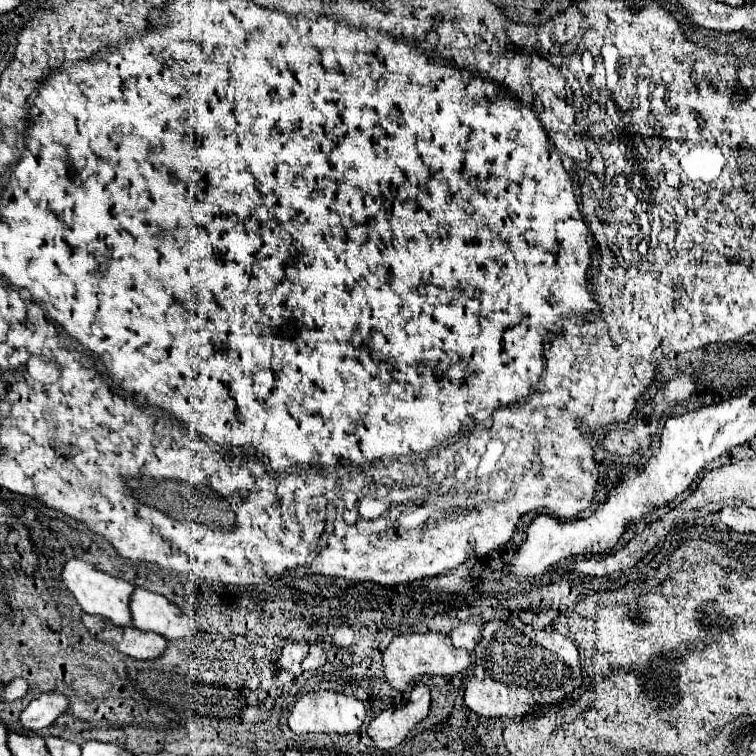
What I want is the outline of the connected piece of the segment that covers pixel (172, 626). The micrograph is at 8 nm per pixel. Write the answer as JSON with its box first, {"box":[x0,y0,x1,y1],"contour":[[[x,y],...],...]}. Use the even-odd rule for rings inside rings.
{"box":[130,587,192,641],"contour":[[[136,587],[130,597],[130,611],[134,627],[142,631],[158,633],[168,641],[184,639],[186,635],[190,635],[192,621],[164,595]]]}

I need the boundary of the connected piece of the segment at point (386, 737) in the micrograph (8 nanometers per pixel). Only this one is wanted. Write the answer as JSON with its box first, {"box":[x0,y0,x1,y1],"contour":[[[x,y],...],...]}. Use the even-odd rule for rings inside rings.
{"box":[366,683,430,751],"contour":[[[418,683],[412,689],[412,701],[398,709],[382,711],[368,723],[366,731],[378,749],[388,751],[392,747],[398,747],[408,735],[408,731],[412,731],[416,723],[428,717],[428,709],[430,709],[430,689]]]}

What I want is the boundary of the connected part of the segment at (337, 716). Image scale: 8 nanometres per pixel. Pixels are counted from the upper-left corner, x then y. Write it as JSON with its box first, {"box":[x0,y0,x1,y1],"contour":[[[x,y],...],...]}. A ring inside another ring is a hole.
{"box":[288,691,366,733],"contour":[[[308,691],[298,699],[294,705],[288,727],[298,733],[356,733],[362,727],[362,721],[366,717],[362,701],[356,697],[344,695],[344,705],[338,709],[334,703],[328,701],[328,691]]]}

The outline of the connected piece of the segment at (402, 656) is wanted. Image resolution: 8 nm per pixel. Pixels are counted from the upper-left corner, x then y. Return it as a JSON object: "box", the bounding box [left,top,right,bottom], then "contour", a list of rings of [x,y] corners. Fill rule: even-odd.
{"box":[384,633,472,691],"contour":[[[424,633],[424,635],[400,635],[394,637],[388,645],[388,649],[384,651],[384,673],[388,683],[398,689],[398,691],[406,691],[408,685],[416,679],[416,677],[432,677],[432,675],[458,675],[466,669],[470,669],[472,665],[472,657],[466,649],[456,649],[450,641],[448,635],[442,633]]]}

